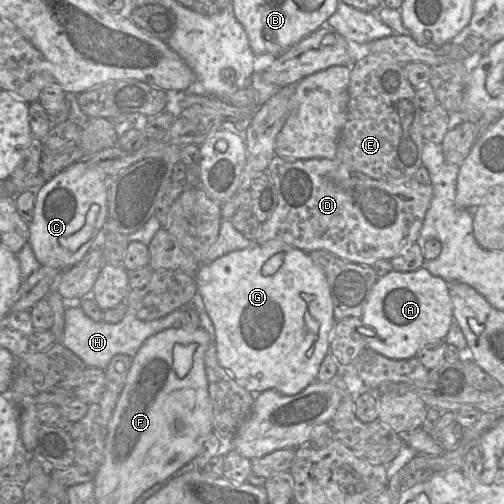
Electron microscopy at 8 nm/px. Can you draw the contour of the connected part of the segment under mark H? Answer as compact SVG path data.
M64 299L65 325L61 343L77 355L90 368L104 370L111 359L117 354L124 354L133 358L143 342L149 337L174 327L180 319L180 311L175 310L165 317L152 321L139 319L133 310L127 310L123 319L118 323L94 321L87 316L80 306L81 299Z

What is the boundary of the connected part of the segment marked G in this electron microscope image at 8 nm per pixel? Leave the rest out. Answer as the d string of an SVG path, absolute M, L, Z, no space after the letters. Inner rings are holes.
M269 240L263 244L255 244L255 246L250 246L242 250L232 251L213 261L201 263L195 273L195 278L197 292L201 296L206 312L215 327L217 360L241 387L254 396L266 390L276 390L284 395L295 395L313 382L318 381L317 375L320 365L325 356L330 353L330 338L336 320L333 315L333 300L326 275L323 269L312 260L309 253L280 240ZM277 253L283 253L284 255L282 266L275 274L264 276L262 272L263 265L271 256Z

